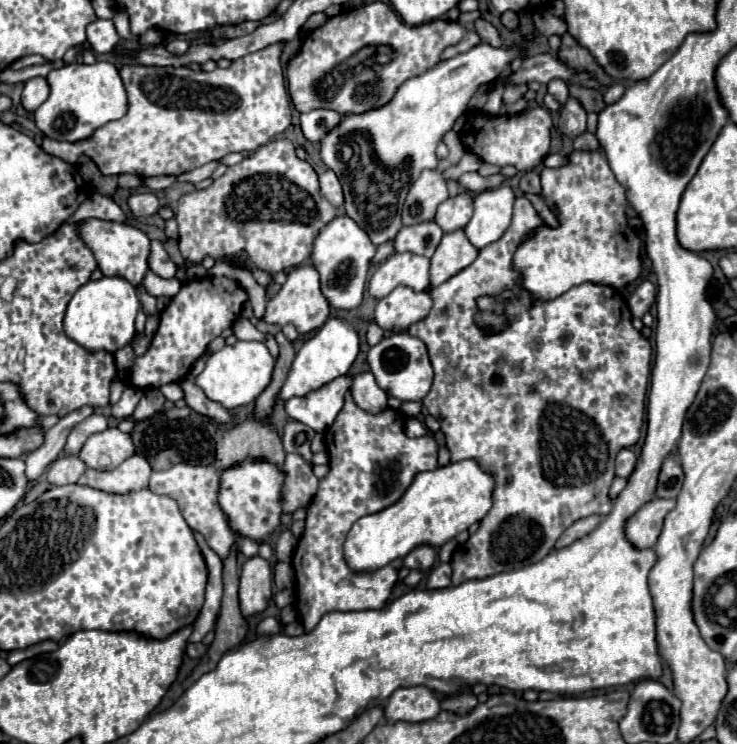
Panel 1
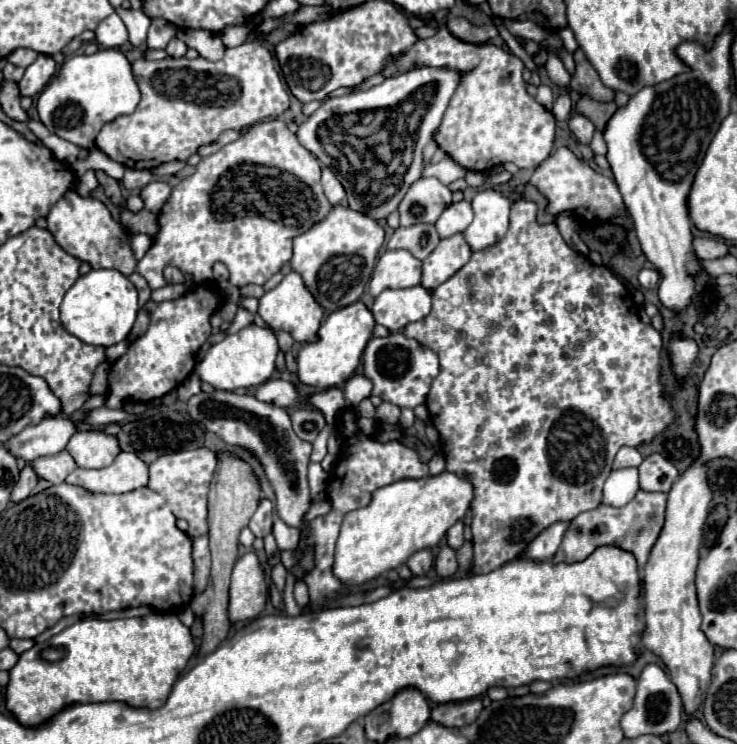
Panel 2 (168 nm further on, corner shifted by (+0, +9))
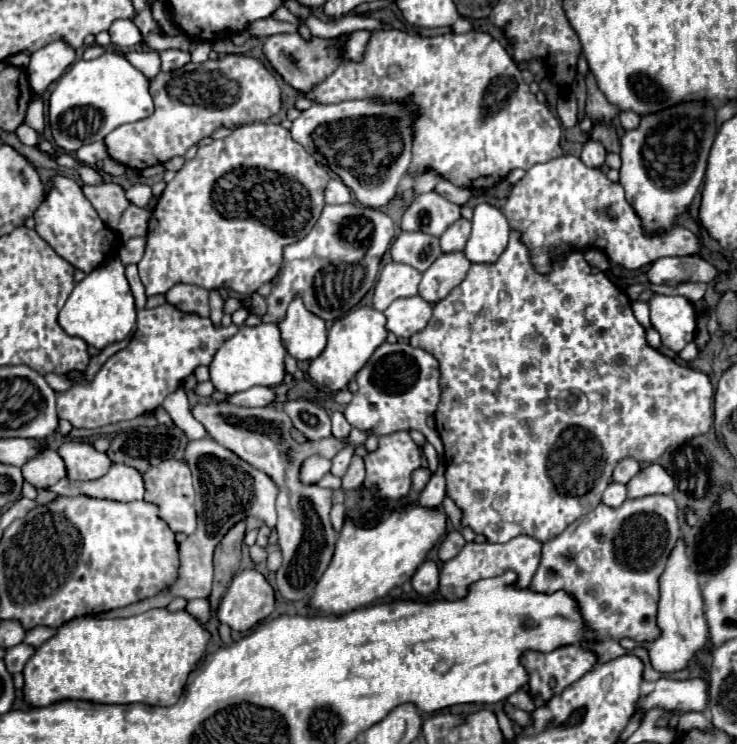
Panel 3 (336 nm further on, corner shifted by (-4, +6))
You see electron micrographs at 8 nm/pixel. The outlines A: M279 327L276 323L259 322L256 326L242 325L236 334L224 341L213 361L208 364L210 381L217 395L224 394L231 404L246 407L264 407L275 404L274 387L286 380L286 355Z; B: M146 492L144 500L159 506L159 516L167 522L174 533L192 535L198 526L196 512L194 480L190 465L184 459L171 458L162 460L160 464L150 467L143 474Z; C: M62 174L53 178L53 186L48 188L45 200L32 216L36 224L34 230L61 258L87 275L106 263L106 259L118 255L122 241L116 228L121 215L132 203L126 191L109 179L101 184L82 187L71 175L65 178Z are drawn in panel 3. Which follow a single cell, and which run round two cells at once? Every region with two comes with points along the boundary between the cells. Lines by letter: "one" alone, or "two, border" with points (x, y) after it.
A: two, border (272, 388), (270, 386), (255, 385), (229, 394), (226, 397)
B: one
C: two, border (82, 187), (82, 193), (100, 219), (115, 231)

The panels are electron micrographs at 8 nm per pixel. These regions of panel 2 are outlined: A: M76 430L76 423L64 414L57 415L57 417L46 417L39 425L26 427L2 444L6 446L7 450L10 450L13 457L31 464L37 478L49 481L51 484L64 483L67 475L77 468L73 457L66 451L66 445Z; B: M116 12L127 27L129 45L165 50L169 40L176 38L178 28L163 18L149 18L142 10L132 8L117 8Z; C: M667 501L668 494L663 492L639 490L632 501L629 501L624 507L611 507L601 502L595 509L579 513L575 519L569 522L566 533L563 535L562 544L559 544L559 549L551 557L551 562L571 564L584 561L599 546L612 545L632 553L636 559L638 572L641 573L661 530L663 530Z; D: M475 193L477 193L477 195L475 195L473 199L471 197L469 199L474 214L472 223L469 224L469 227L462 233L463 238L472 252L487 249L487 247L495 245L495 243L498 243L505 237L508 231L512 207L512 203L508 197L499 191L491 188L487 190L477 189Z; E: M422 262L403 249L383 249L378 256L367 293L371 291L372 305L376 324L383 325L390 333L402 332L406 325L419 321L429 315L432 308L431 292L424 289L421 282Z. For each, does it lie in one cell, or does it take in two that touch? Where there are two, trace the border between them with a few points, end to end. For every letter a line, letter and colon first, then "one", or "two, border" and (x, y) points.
A: two, border (65, 450), (54, 454), (38, 456), (31, 463)
B: two, border (150, 18), (147, 32), (146, 45)
C: one
D: one
E: two, border (420, 284), (404, 288), (384, 289), (372, 299)

